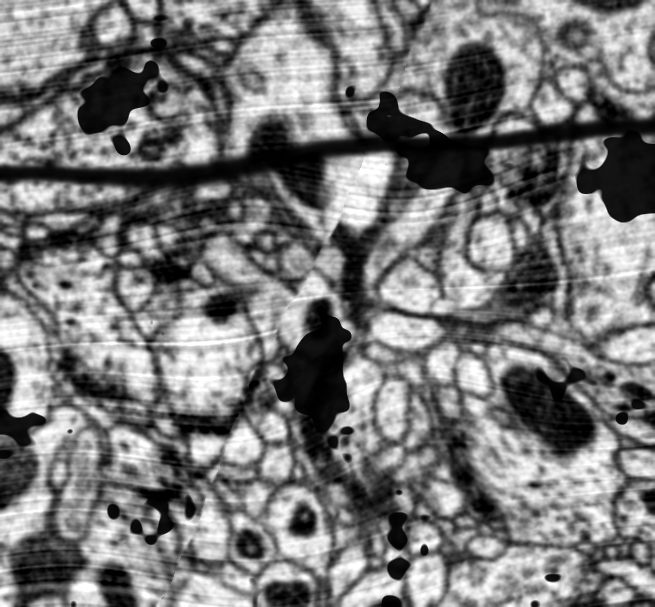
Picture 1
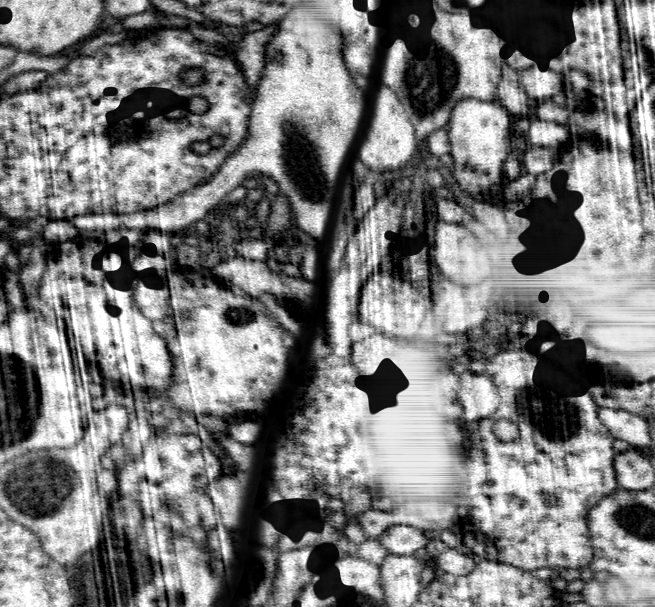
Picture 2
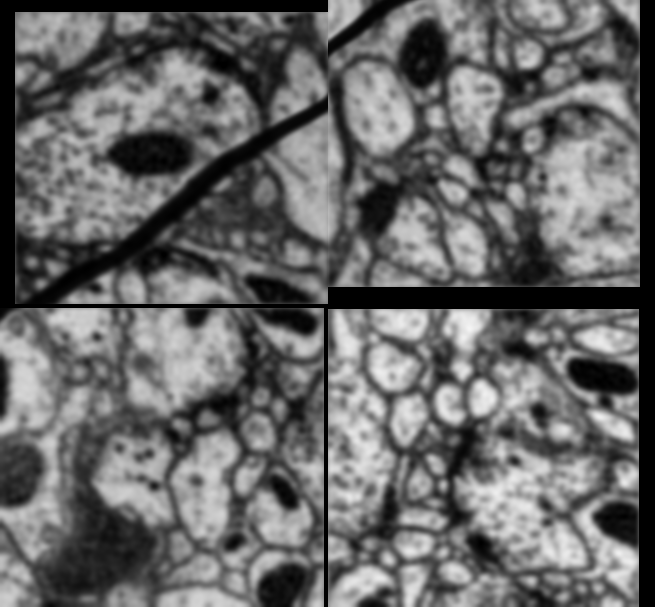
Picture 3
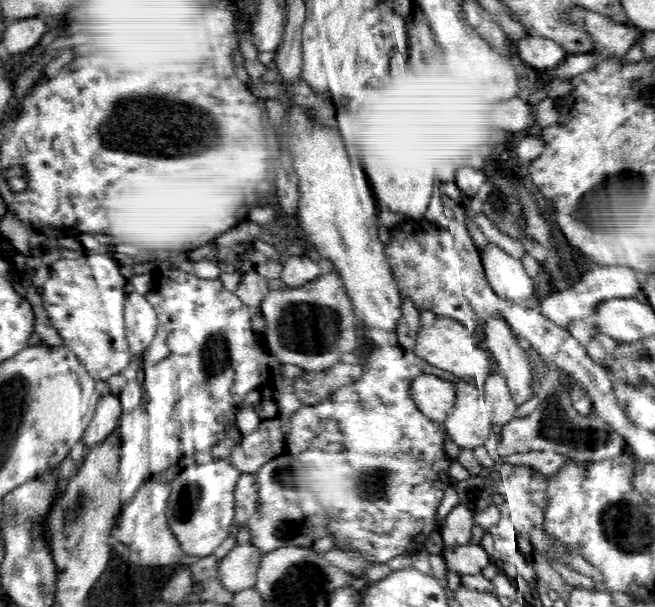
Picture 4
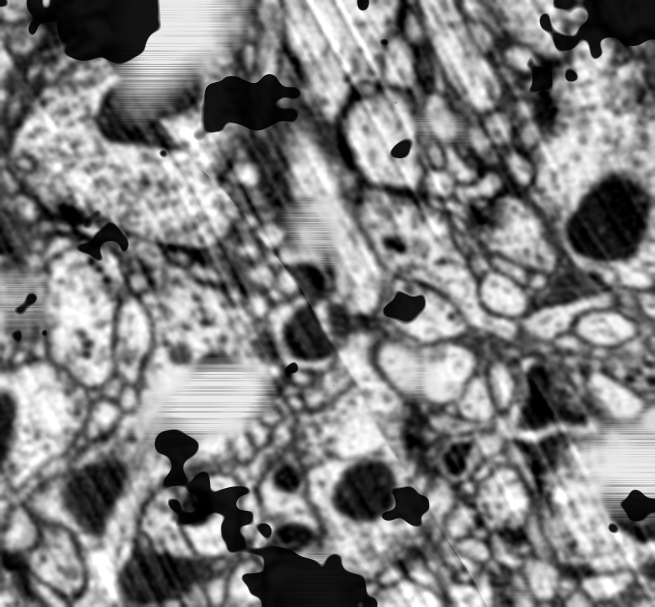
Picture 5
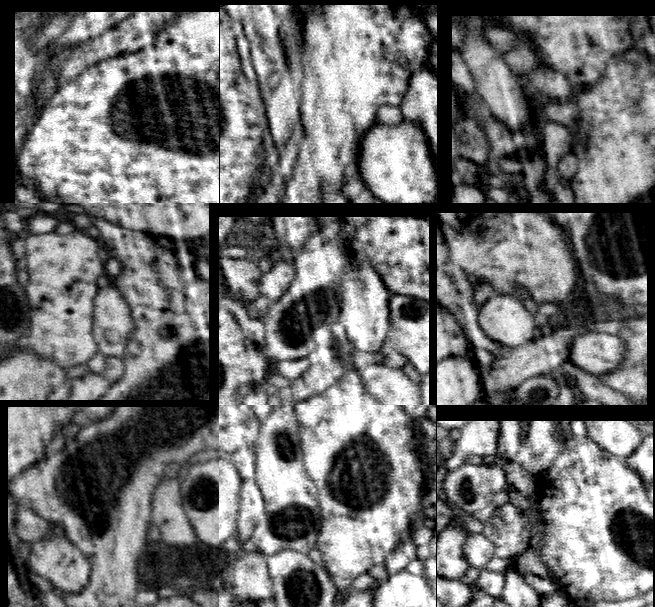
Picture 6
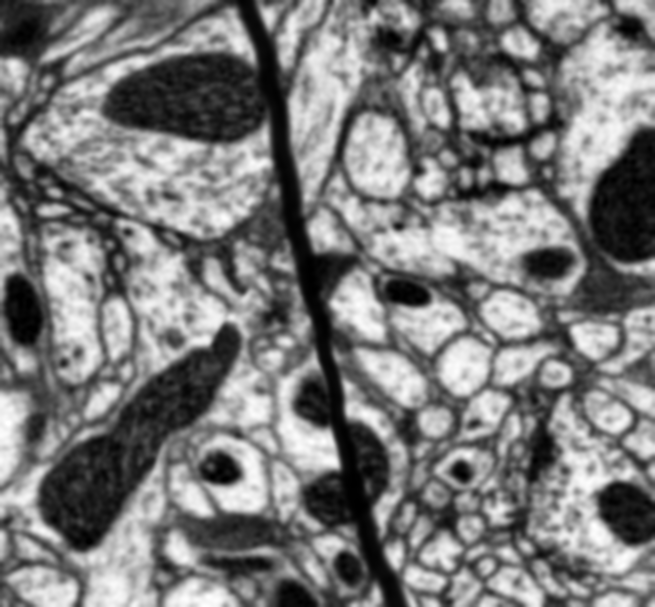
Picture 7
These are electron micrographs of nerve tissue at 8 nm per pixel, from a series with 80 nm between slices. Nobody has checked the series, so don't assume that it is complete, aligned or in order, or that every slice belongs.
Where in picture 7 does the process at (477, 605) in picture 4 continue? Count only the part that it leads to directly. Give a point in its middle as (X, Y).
(423, 581)

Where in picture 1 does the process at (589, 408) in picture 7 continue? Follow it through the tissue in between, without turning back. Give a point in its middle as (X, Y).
(644, 431)

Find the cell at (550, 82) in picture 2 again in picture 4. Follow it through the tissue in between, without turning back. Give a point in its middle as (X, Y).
(540, 53)

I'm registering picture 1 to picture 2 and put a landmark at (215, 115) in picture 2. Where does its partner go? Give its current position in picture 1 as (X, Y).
(193, 147)

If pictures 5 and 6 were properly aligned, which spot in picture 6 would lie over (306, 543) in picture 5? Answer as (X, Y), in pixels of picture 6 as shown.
(305, 529)

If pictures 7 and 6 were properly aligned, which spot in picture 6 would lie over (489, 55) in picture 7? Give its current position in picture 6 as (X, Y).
(515, 87)

